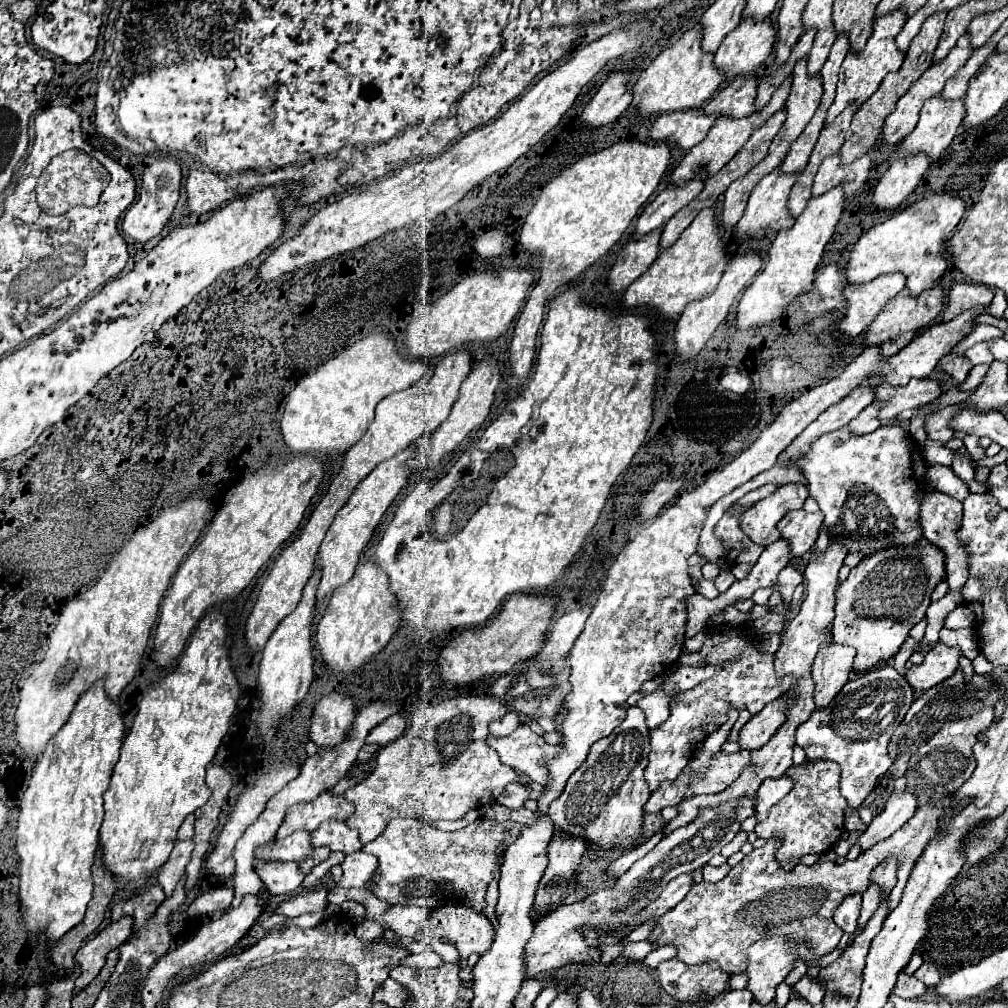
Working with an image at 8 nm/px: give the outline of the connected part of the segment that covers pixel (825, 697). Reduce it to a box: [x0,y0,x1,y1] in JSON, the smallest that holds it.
[813,642,855,708]

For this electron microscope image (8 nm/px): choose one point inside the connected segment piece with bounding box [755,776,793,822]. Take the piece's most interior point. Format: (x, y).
(771, 791)

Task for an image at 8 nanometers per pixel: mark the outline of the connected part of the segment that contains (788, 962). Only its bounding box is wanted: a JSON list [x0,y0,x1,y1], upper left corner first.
[747,936,805,1006]

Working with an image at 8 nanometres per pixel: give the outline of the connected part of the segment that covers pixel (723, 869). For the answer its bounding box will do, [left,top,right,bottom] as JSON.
[703,864,731,883]

